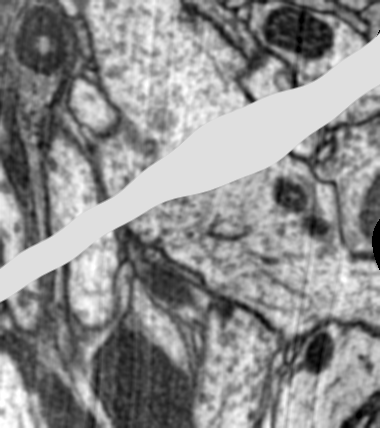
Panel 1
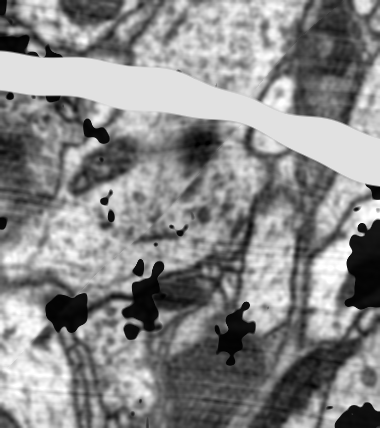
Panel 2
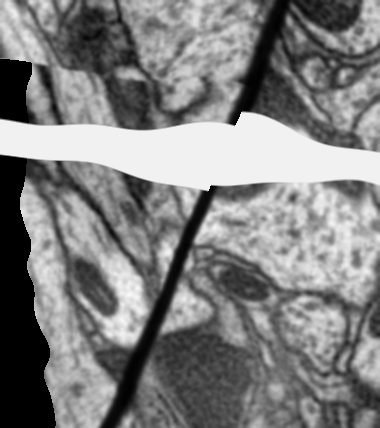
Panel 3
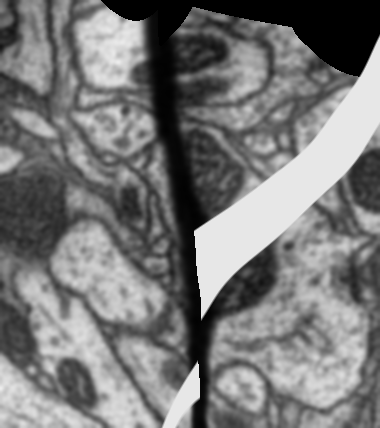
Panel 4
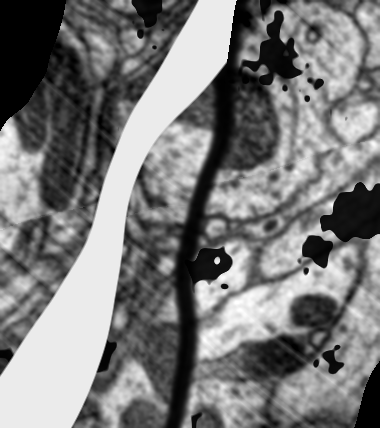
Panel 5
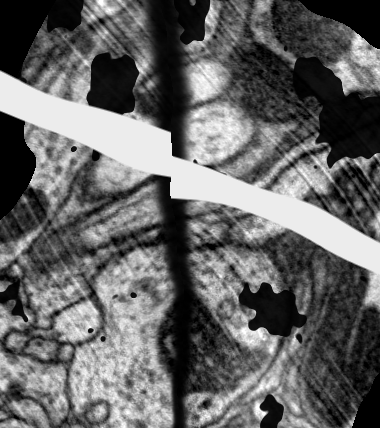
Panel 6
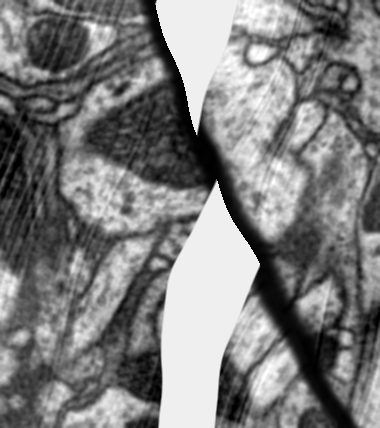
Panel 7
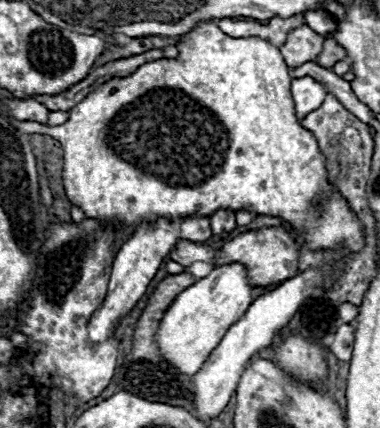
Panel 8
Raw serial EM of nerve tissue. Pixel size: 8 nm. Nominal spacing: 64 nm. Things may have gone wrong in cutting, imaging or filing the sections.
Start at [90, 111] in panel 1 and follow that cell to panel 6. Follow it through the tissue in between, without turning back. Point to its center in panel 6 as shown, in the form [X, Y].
[76, 325]

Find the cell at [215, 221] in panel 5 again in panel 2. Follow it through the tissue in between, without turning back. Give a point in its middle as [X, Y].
[228, 283]

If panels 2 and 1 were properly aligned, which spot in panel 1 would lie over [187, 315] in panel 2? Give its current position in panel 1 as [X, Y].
[172, 315]

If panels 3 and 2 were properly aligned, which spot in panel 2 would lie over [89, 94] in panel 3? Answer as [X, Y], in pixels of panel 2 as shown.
[375, 93]

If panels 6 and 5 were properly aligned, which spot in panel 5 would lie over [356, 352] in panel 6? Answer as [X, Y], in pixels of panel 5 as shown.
[37, 97]

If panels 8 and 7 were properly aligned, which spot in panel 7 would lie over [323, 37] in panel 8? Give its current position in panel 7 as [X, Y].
[334, 58]

